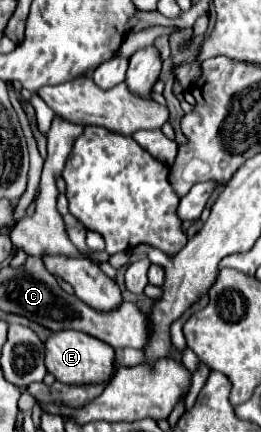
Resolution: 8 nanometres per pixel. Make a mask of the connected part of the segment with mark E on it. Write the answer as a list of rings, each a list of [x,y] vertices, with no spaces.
[[[59,331],[51,333],[45,341],[45,367],[57,381],[67,385],[103,383],[111,377],[115,363],[115,349],[81,331]]]

